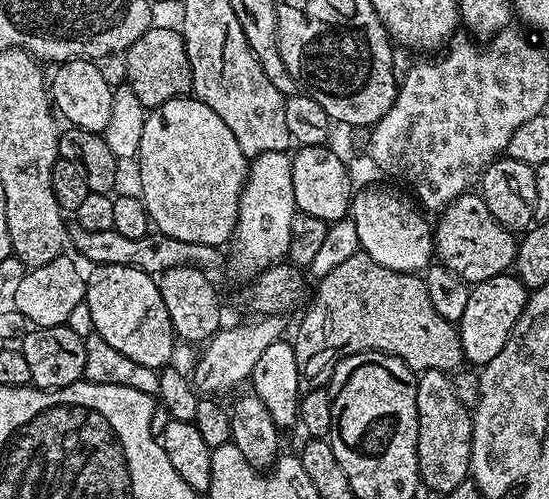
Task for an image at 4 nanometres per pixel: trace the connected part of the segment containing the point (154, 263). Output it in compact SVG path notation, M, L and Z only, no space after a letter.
M75 225L69 231L69 243L73 245L91 265L125 265L133 269L141 269L146 275L158 276L173 267L201 267L204 271L214 272L214 267L224 266L225 255L218 247L197 245L189 241L177 241L177 237L169 237L158 233L149 233L145 237L124 237L114 229L109 231L90 231Z

